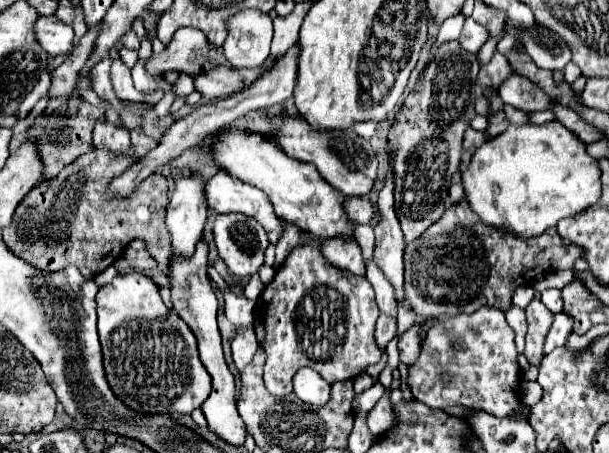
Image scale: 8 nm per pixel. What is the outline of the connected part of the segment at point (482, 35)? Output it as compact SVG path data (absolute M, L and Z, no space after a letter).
M467 18L465 20L465 26L463 26L463 32L461 32L459 42L461 42L461 46L467 52L477 54L479 48L487 42L487 38L489 38L489 32L481 24L477 24L473 18Z

